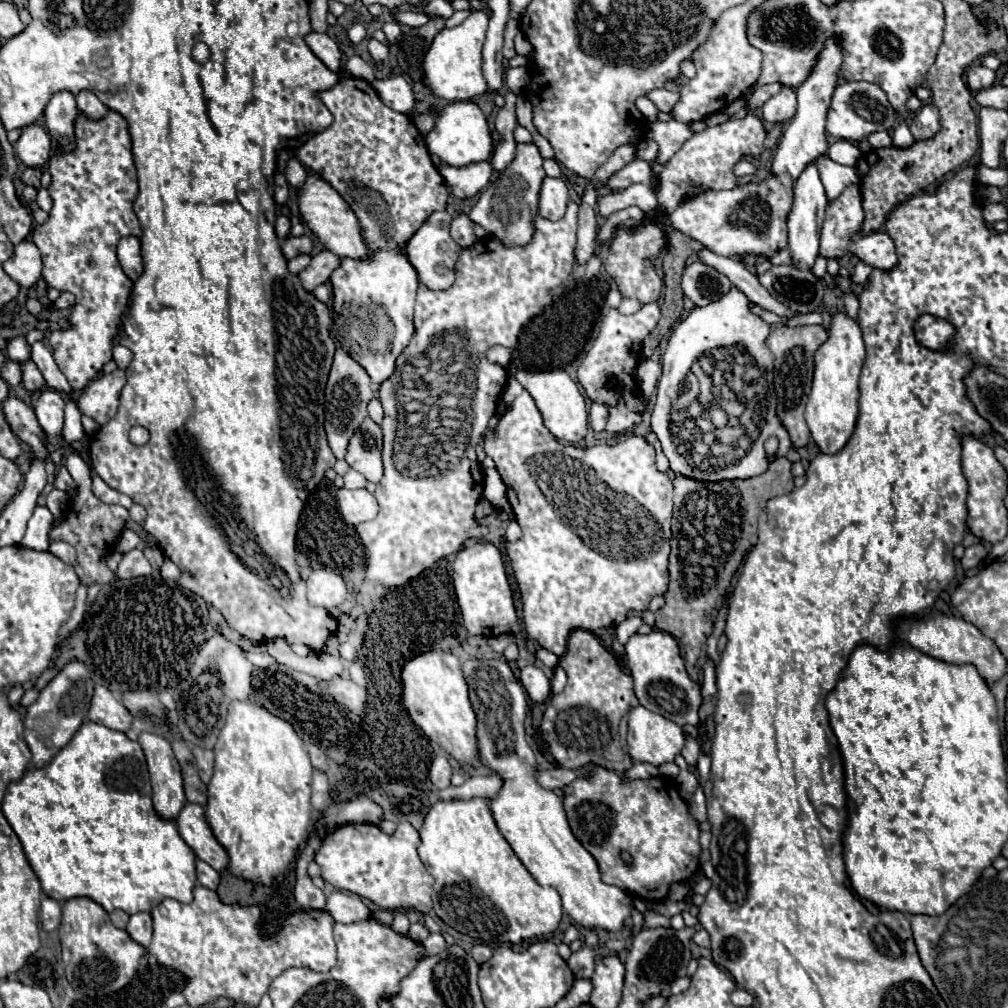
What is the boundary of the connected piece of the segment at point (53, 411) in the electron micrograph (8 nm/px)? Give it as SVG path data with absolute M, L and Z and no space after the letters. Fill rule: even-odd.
M45 388L35 404L35 416L47 436L59 436L63 428L63 408L65 402L61 394L53 388Z

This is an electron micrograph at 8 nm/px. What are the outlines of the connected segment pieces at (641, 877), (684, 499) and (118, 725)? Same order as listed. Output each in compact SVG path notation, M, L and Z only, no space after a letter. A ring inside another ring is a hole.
M599 768L595 770L595 778L579 778L579 782L571 782L571 786L563 788L565 798L563 798L563 808L569 820L569 826L575 834L575 838L583 844L583 848L597 860L601 880L605 884L613 884L621 890L627 890L631 896L643 898L647 902L655 900L661 902L669 886L673 882L685 882L693 878L699 870L699 826L697 820L689 814L687 804L677 792L677 784L667 780L665 776L655 776L647 778L647 782L623 782L619 774ZM619 850L627 850L633 858L633 866L625 866L619 860Z
M777 458L767 474L735 482L695 482L675 478L673 540L669 556L669 590L665 606L655 612L655 628L669 632L681 646L687 674L701 684L701 668L707 658L707 636L727 590L731 588L737 566L757 542L757 518L769 498L793 492L791 462Z
M95 686L89 720L119 732L127 732L127 728L131 726L131 714L127 714L125 706L105 686Z

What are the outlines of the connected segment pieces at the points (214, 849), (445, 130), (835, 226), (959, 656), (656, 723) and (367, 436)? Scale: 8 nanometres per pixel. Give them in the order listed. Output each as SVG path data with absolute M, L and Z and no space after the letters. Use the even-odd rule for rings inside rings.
M185 804L181 814L175 820L179 836L185 840L185 844L195 852L195 856L203 862L207 862L213 870L221 872L227 868L227 852L223 846L215 840L211 834L211 828L205 822L203 806L199 804Z
M453 102L449 104L437 118L435 128L425 138L429 152L437 154L441 162L449 166L469 166L475 162L483 162L491 158L491 130L487 126L485 114L473 102Z
M847 186L843 194L827 204L825 224L821 228L821 256L841 258L851 250L853 234L863 226L865 212L861 206L859 186Z
M933 614L933 616L923 618L923 622L903 622L903 626L899 626L899 638L907 640L913 648L917 648L933 658L939 658L943 662L973 664L987 684L993 684L1007 674L1007 658L1001 654L1001 650L995 646L995 642L989 640L973 624L967 624L963 618Z
M643 706L631 710L627 724L627 744L633 762L647 762L653 766L673 762L685 744L683 730L675 722L651 714Z
M367 418L367 422L363 422L363 426L355 432L355 438L351 438L345 460L369 482L379 484L383 478L381 448L383 448L381 428L371 418Z

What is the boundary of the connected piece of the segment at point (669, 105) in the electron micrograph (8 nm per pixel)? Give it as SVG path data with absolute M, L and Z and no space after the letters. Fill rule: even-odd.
M651 90L649 94L649 100L661 110L661 112L669 112L673 110L673 106L679 102L679 94L677 92L669 92L669 90Z

